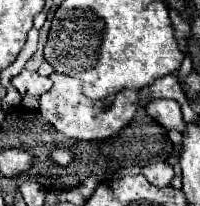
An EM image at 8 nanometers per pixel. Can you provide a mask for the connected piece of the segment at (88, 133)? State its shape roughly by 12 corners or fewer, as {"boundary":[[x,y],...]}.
{"boundary":[[51,75],[39,113],[65,137],[107,139],[139,107],[123,89],[93,101],[75,77]]}

